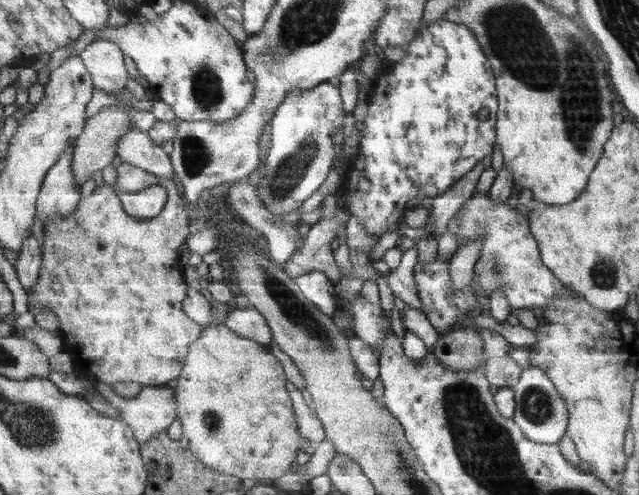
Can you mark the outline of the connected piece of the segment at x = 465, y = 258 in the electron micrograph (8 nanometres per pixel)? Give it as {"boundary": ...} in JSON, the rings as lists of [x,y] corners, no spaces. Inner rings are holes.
{"boundary":[[[474,237],[475,241],[465,242],[459,246],[449,259],[449,275],[452,281],[452,291],[457,291],[473,283],[473,266],[482,246],[481,237]]]}

